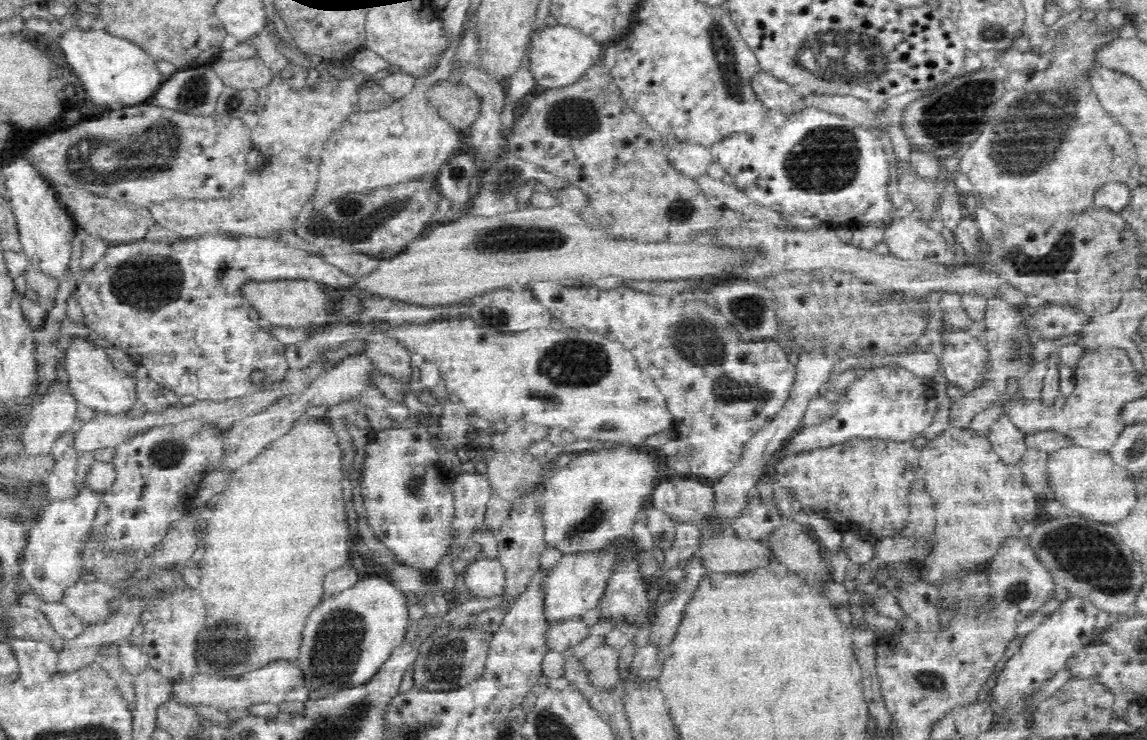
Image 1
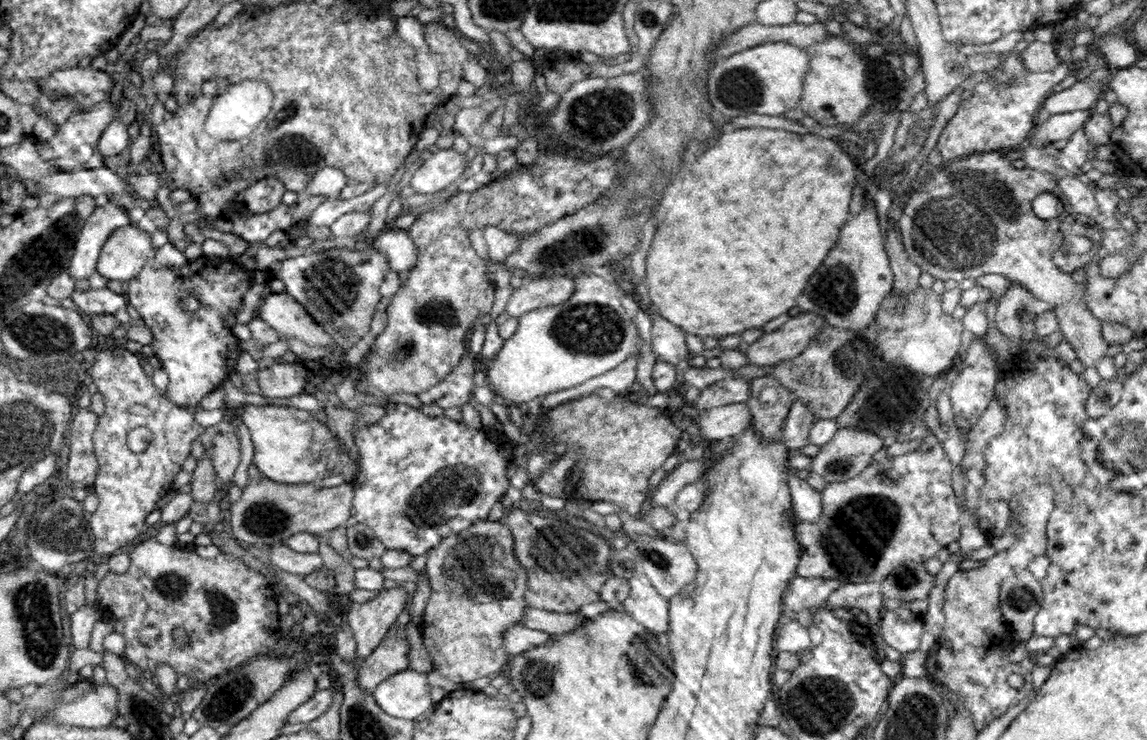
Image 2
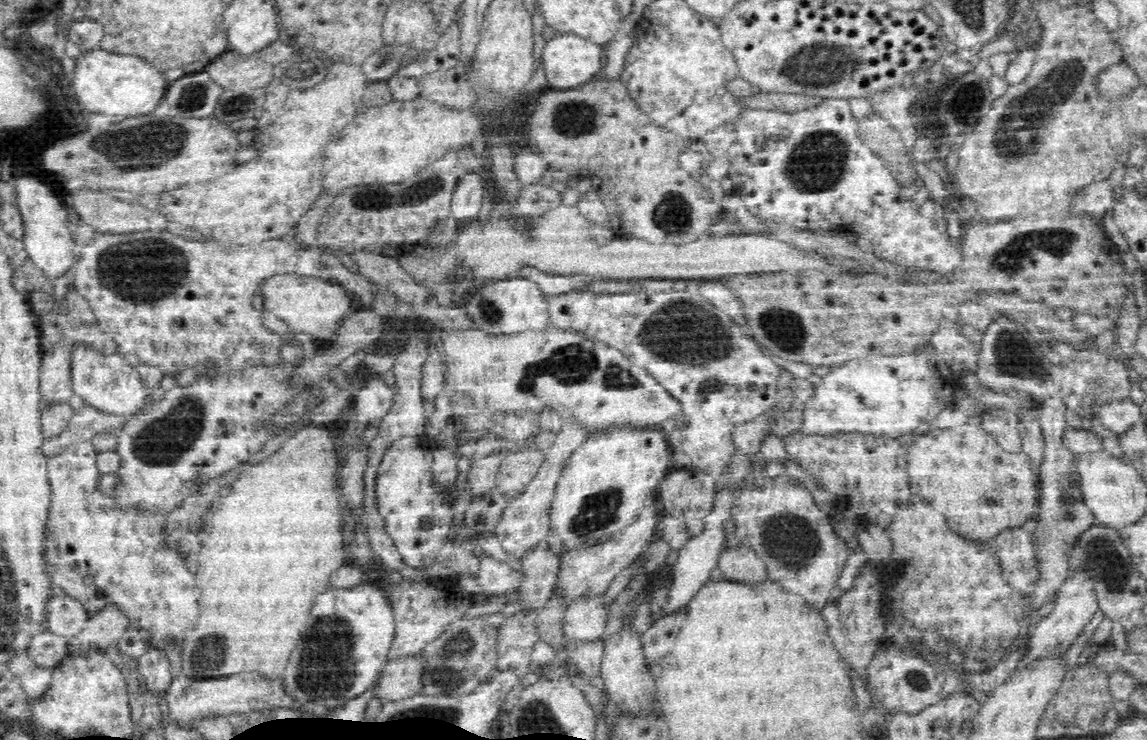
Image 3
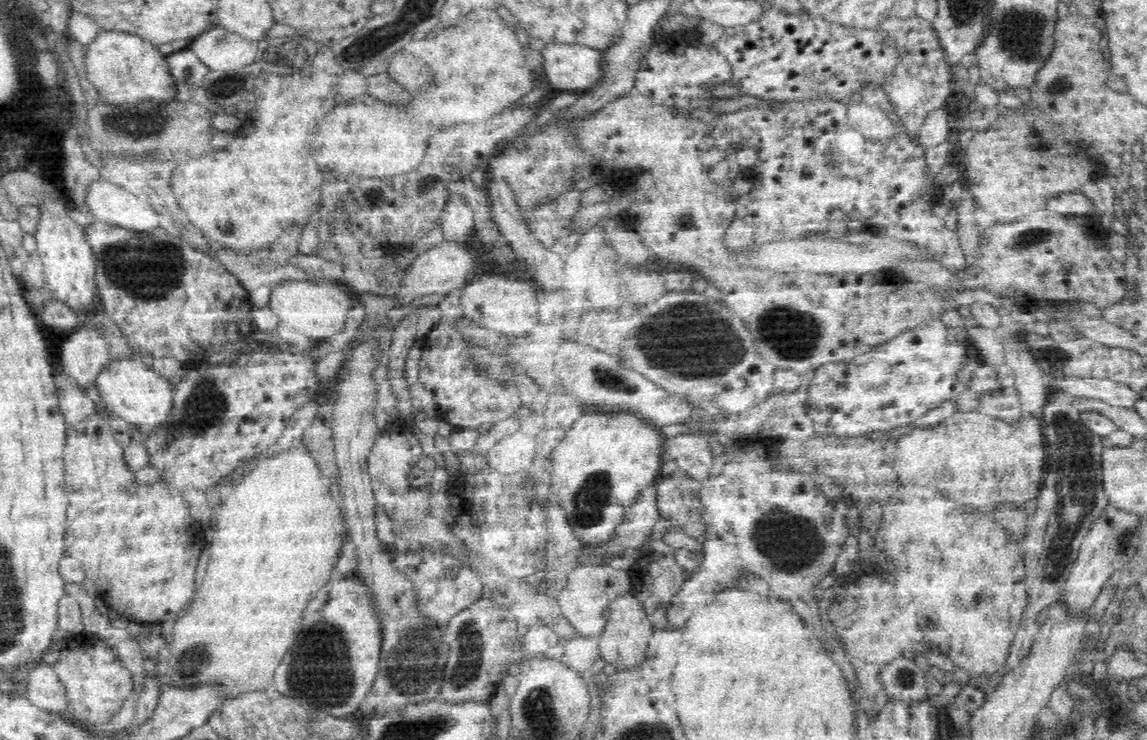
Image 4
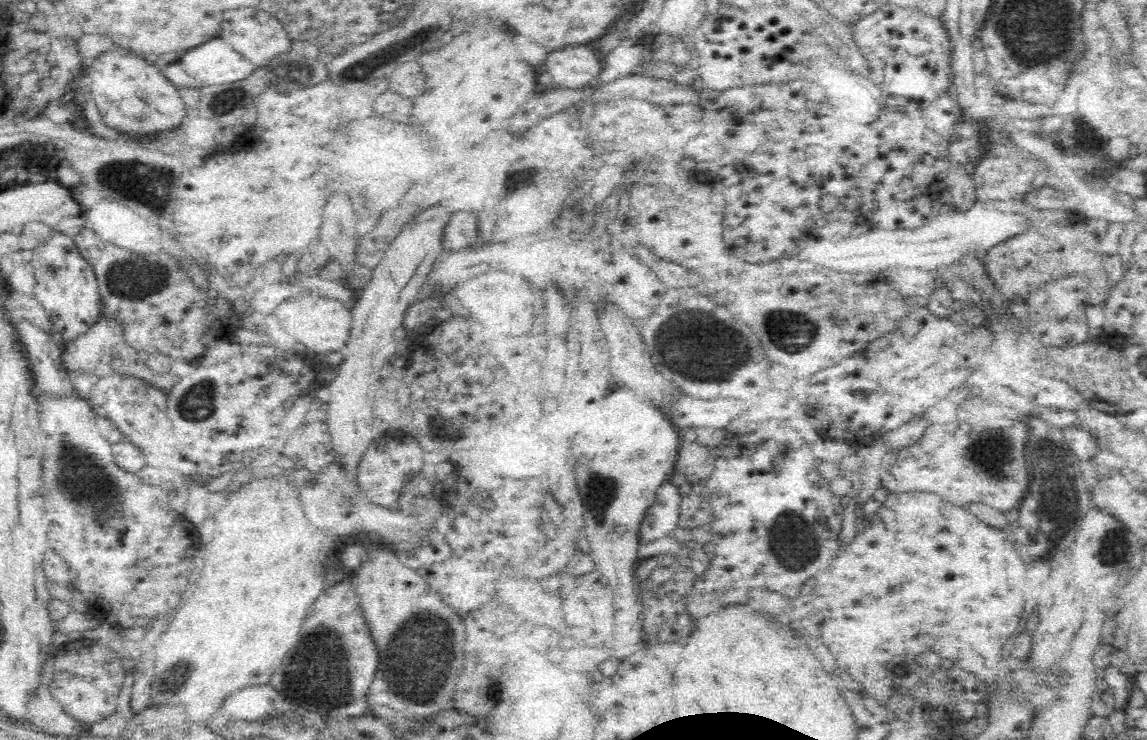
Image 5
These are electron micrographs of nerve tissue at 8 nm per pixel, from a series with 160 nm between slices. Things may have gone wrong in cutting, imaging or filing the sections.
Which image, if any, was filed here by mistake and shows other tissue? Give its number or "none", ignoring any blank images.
2

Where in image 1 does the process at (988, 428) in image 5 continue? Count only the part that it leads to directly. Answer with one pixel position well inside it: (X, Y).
(979, 501)

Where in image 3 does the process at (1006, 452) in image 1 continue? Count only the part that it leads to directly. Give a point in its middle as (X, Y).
(1003, 425)

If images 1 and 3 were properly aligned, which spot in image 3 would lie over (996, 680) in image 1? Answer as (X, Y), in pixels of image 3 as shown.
(995, 681)

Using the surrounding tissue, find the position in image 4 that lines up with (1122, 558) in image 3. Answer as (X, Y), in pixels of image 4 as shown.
(1127, 551)

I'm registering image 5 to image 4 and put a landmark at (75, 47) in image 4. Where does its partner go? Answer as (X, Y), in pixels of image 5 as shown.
(71, 62)

